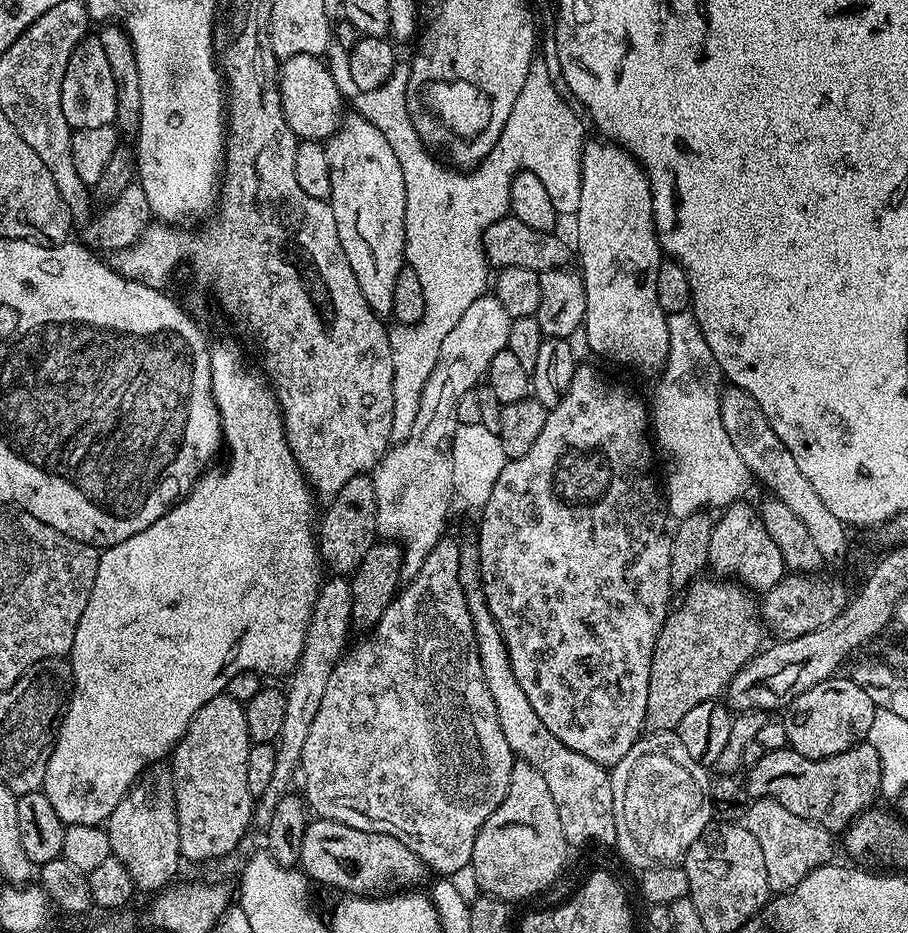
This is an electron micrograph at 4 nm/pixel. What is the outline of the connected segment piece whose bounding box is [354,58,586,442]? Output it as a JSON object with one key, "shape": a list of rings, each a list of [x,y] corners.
{"shape":[[[533,58],[530,62],[526,82],[514,102],[514,110],[510,110],[510,118],[506,118],[506,126],[502,126],[502,134],[498,138],[494,150],[490,150],[487,158],[480,161],[471,170],[457,170],[445,163],[443,159],[437,158],[429,151],[420,140],[420,135],[414,130],[412,119],[408,116],[408,74],[410,68],[407,63],[397,63],[396,69],[392,71],[386,82],[382,82],[382,86],[369,92],[355,93],[355,111],[359,115],[365,116],[370,122],[374,122],[374,126],[378,126],[378,130],[382,130],[383,137],[390,144],[390,150],[394,150],[394,158],[398,158],[398,166],[402,166],[402,182],[406,182],[404,259],[406,264],[413,268],[414,273],[418,274],[425,299],[425,316],[419,324],[397,323],[388,333],[388,341],[392,347],[392,357],[394,358],[393,441],[405,440],[410,434],[410,430],[414,430],[414,418],[418,418],[422,390],[426,390],[426,378],[430,378],[430,370],[434,370],[434,362],[438,362],[438,354],[442,350],[442,342],[445,340],[446,334],[450,334],[450,330],[454,330],[454,326],[458,326],[458,318],[462,318],[462,314],[466,314],[470,302],[485,295],[487,288],[484,287],[487,284],[489,287],[490,265],[484,257],[484,231],[494,222],[501,220],[503,216],[509,215],[508,186],[512,177],[522,171],[532,172],[541,180],[542,186],[546,186],[546,194],[550,194],[550,202],[554,202],[554,210],[561,217],[575,217],[578,202],[582,202],[580,154],[586,143],[585,121],[582,119],[581,113],[566,99],[565,93],[561,91],[558,84],[558,89],[556,89],[547,62],[540,59]]]}

